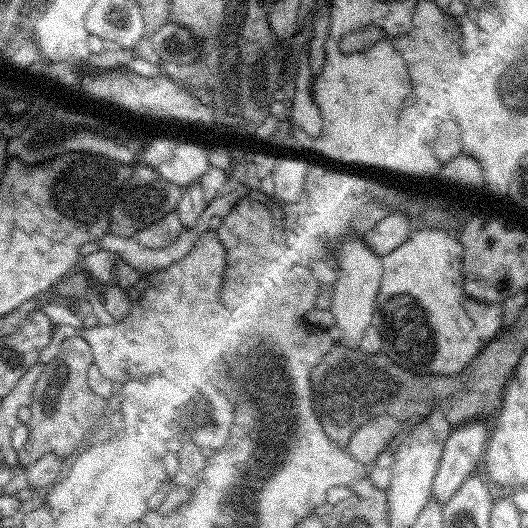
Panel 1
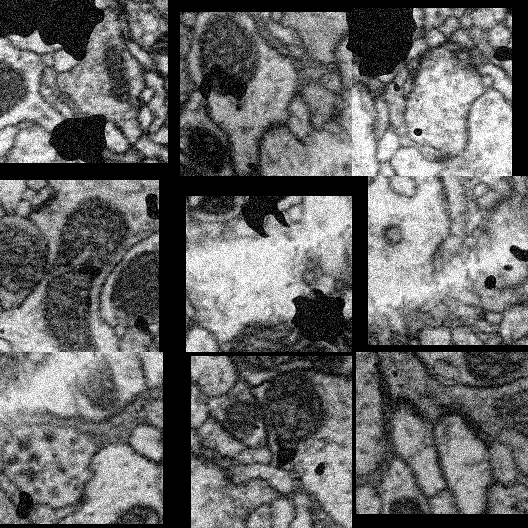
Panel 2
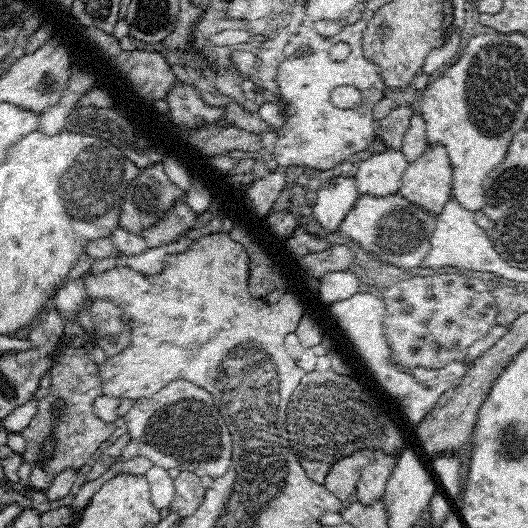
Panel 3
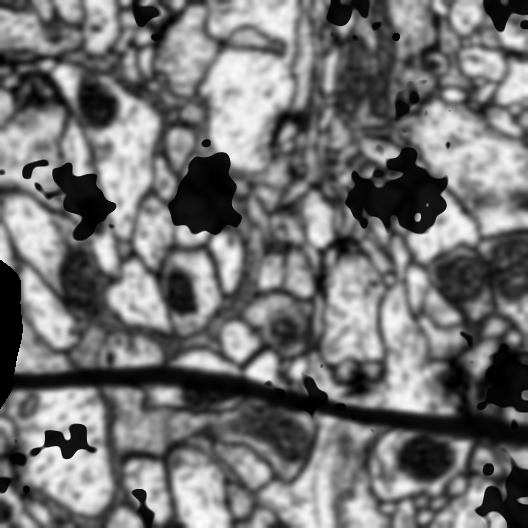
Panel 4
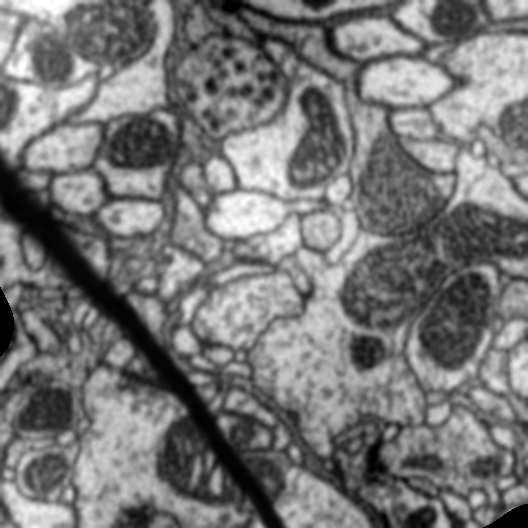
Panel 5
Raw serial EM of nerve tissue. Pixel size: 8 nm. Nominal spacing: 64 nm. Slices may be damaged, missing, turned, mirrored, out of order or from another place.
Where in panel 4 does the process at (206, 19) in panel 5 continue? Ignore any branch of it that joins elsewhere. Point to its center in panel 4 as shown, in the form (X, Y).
(85, 354)

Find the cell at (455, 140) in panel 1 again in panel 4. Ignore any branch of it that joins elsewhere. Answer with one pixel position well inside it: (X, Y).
(164, 184)

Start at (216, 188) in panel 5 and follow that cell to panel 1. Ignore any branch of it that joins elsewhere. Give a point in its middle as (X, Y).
(391, 231)

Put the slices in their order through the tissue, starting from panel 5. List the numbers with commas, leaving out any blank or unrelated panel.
5, 3, 2, 1, 4

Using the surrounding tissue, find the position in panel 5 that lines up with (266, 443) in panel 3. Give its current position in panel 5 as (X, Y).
(439, 238)

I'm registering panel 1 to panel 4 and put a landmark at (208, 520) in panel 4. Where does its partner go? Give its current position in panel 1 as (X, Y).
(402, 503)

